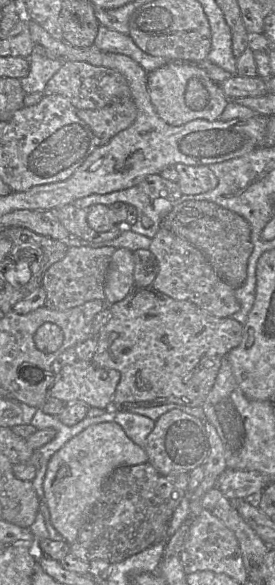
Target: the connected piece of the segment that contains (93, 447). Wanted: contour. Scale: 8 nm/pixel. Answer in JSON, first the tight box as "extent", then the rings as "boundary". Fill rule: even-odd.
{"extent":[43,422,148,545],"boundary":[[[115,422],[90,425],[63,445],[49,460],[43,483],[51,523],[63,540],[69,545],[75,542],[100,498],[106,480],[115,469],[144,464],[148,460],[145,448],[135,444]]]}

